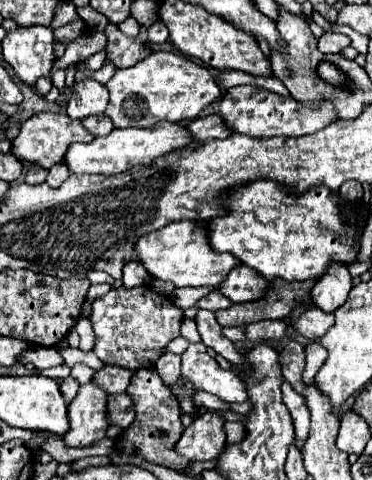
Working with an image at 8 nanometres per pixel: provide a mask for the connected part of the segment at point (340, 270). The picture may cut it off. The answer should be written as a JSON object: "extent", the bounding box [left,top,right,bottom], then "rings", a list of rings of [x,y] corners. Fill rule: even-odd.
{"extent":[311,263,353,313],"rings":[[[331,263],[331,267],[327,269],[327,275],[323,275],[323,279],[319,279],[313,285],[311,301],[321,311],[333,313],[347,301],[347,295],[351,289],[353,289],[353,281],[351,281],[349,269],[339,263]]]}

